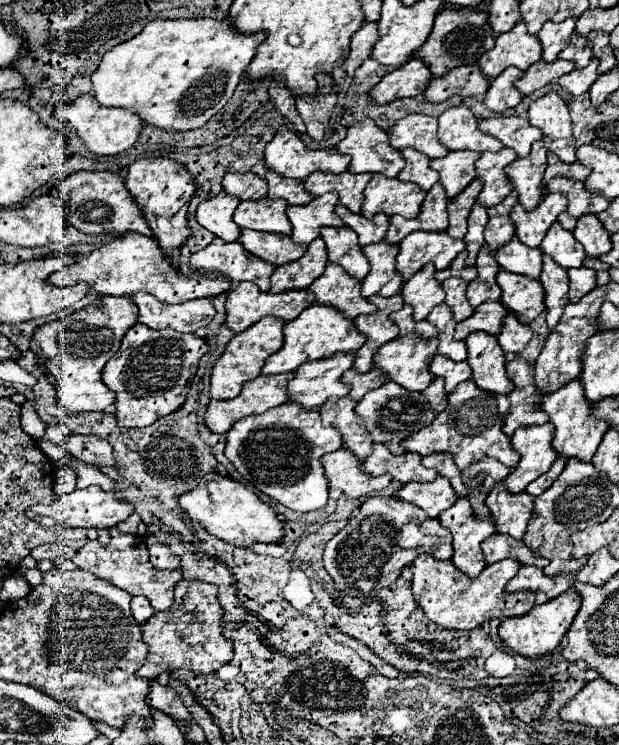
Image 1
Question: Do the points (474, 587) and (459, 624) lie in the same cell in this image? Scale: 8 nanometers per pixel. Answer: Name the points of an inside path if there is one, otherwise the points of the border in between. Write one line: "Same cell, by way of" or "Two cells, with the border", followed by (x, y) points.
Same cell, by way of (468, 608)

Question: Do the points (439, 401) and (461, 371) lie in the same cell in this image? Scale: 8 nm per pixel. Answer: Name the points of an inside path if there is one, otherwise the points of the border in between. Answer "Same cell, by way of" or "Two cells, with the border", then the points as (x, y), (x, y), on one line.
Two cells, with the border (435, 377), (443, 378), (443, 381), (445, 381), (445, 391), (449, 394), (448, 407), (443, 412), (437, 413)

